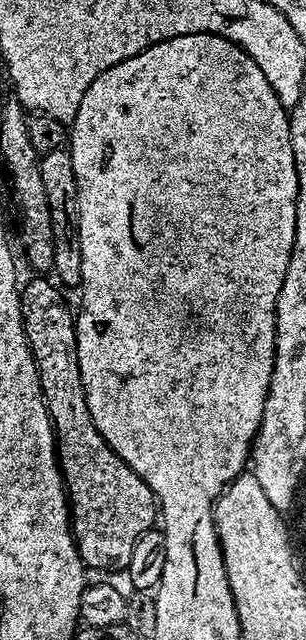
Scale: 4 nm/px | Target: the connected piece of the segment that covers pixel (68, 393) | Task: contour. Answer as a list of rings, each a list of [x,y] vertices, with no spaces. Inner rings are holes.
[[[33,276],[29,283],[22,285],[19,290],[21,299],[21,323],[25,329],[25,339],[29,341],[29,351],[33,354],[33,362],[37,366],[37,375],[41,381],[41,394],[45,397],[45,407],[49,413],[49,419],[53,421],[53,436],[55,439],[55,449],[57,451],[57,465],[61,468],[61,477],[65,479],[65,493],[69,499],[71,507],[71,525],[73,528],[73,543],[77,545],[77,551],[82,562],[90,571],[92,570],[116,570],[118,568],[128,567],[131,560],[131,552],[135,548],[135,544],[139,540],[139,536],[143,536],[143,532],[147,532],[155,522],[155,499],[151,488],[136,474],[132,468],[128,466],[114,450],[103,440],[103,436],[95,428],[95,424],[91,420],[91,412],[87,408],[87,400],[85,399],[85,389],[81,383],[81,373],[79,372],[79,364],[77,363],[77,327],[75,325],[75,314],[71,309],[65,307],[65,302],[61,299],[62,291],[58,289],[52,281],[48,282],[48,277]]]

